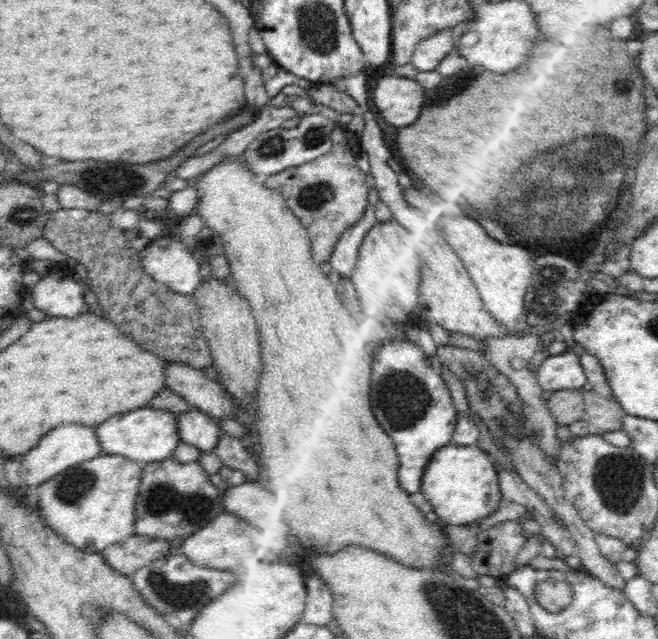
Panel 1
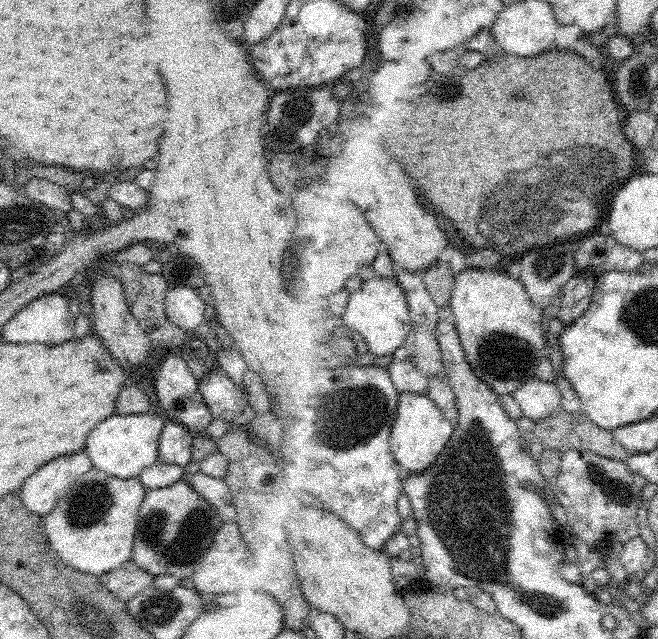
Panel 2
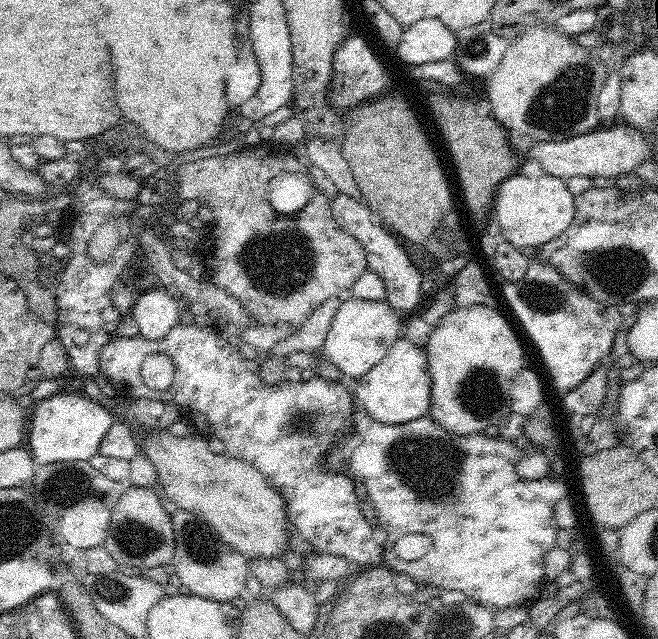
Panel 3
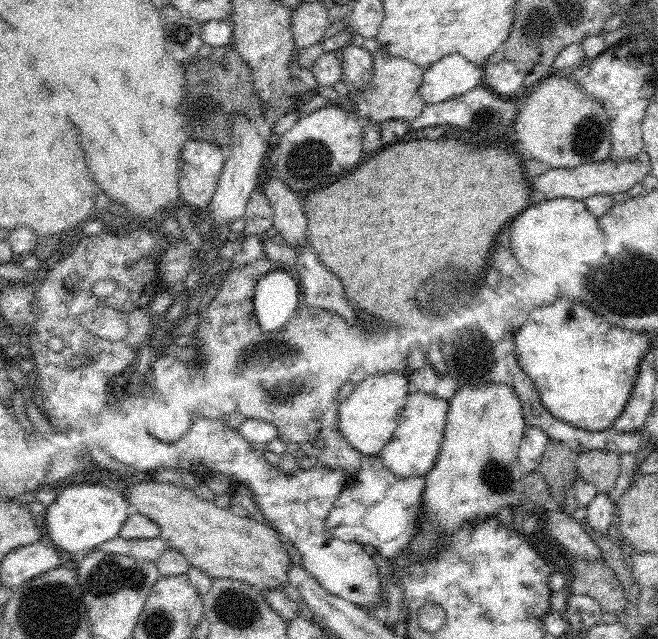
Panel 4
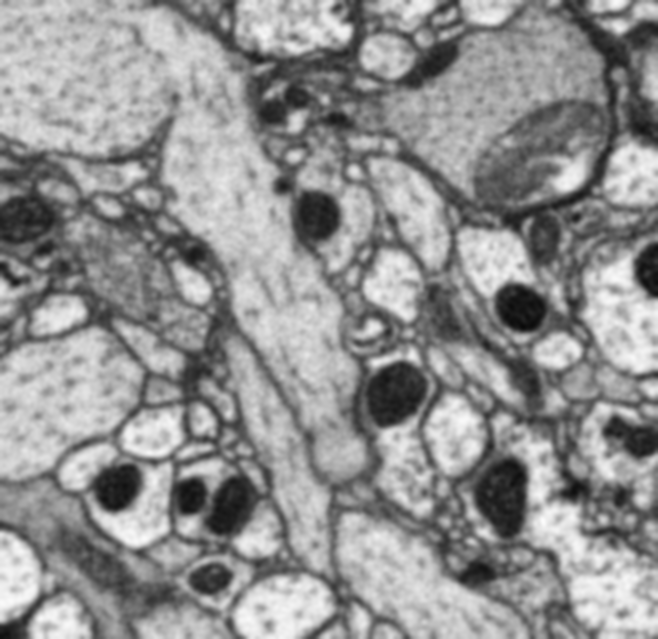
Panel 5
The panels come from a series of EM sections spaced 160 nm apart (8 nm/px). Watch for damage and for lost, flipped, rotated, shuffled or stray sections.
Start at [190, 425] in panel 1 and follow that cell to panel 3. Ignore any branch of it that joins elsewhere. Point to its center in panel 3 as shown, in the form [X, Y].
[119, 444]

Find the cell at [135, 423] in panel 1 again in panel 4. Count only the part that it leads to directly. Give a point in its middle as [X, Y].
[87, 514]

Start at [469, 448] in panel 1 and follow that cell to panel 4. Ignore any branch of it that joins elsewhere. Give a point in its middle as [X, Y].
[413, 451]

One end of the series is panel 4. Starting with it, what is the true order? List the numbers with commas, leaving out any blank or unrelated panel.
4, 3, 2, 5, 1

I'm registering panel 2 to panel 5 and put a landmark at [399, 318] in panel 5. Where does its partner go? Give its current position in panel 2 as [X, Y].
[381, 336]

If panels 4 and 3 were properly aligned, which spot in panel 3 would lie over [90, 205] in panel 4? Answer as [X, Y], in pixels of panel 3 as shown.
[110, 116]

